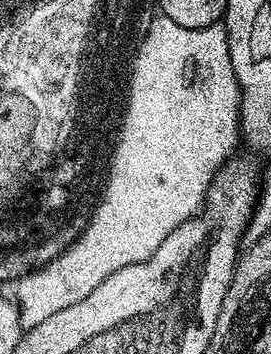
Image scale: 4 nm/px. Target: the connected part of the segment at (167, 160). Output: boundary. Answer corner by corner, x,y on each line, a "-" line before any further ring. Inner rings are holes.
154,16
137,52
162,52
162,58
158,58
158,64
134,64
131,68
134,102
130,102
130,122
126,122
126,138
122,138
118,162
114,162
114,178
110,182
110,194
106,194
106,206
95,205
80,233
69,243
71,246
67,245
57,258
17,280
16,305
26,330
44,324
48,316
56,316
56,312
84,300
112,272
128,264
146,262
154,247
202,209
210,181
219,168
235,157
237,150
234,149
240,146
242,93
232,72
225,25
184,28
176,20

